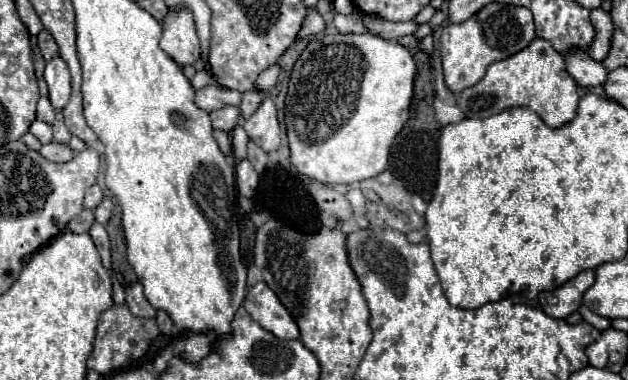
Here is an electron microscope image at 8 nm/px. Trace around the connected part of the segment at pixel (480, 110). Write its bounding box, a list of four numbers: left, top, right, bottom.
[457,39,579,127]

